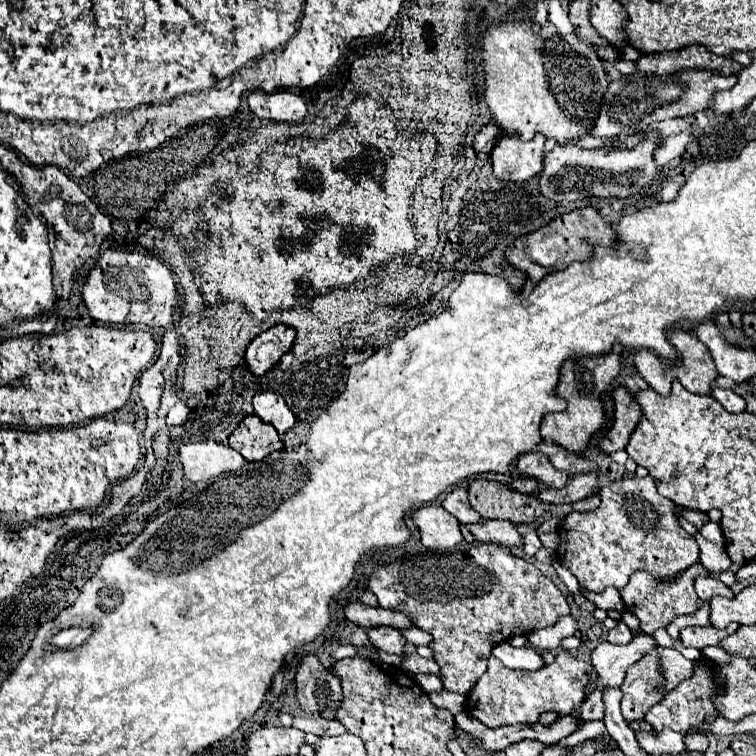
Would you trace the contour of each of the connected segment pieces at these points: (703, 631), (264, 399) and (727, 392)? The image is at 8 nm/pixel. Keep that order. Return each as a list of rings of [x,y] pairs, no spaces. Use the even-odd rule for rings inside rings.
[[[729,625],[727,629],[715,629],[715,627],[685,627],[681,631],[681,643],[685,647],[695,647],[695,649],[703,649],[707,645],[719,645],[719,641],[723,641],[723,637],[735,633],[739,629],[739,625]]]
[[[265,391],[253,397],[255,415],[261,417],[265,423],[271,423],[279,433],[287,433],[295,425],[295,415],[287,407],[285,399],[277,393]]]
[[[715,387],[715,389],[713,389],[713,397],[715,397],[729,413],[741,413],[741,411],[745,411],[745,407],[747,407],[747,403],[743,401],[743,397],[739,397],[733,389],[719,389],[719,387]]]

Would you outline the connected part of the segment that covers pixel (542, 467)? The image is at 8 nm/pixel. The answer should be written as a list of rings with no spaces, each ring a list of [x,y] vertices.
[[[525,453],[519,459],[519,471],[529,477],[537,477],[541,483],[553,489],[561,489],[569,481],[569,475],[565,471],[555,469],[551,461],[541,453]]]

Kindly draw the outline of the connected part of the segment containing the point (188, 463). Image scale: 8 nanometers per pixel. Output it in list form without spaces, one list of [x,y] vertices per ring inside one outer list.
[[[213,439],[181,445],[179,457],[189,481],[207,481],[221,473],[237,471],[245,465],[241,453]]]

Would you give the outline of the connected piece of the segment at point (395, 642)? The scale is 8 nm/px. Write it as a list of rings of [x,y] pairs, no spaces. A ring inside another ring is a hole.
[[[373,627],[373,629],[367,629],[367,635],[369,635],[371,643],[375,647],[383,649],[385,653],[395,653],[395,655],[405,653],[407,639],[393,627]]]

